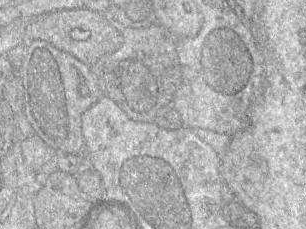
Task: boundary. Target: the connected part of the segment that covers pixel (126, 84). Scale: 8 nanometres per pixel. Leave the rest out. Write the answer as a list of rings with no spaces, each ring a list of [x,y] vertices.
[[[112,19],[110,21],[122,33],[124,43],[117,51],[104,55],[90,67],[97,75],[105,95],[120,102],[133,119],[157,124],[158,117],[165,110],[176,109],[177,92],[183,82],[178,38],[160,24],[133,28]]]

